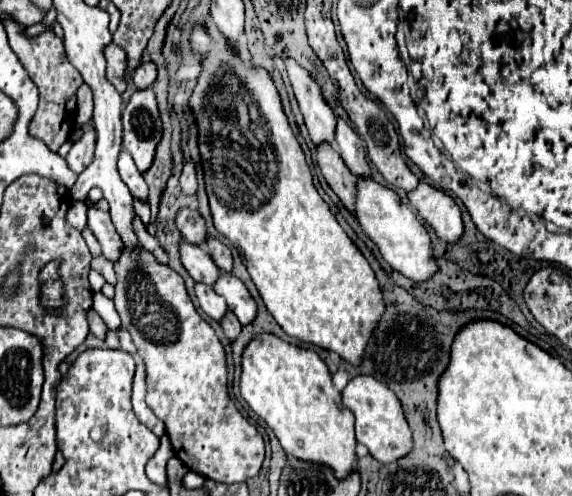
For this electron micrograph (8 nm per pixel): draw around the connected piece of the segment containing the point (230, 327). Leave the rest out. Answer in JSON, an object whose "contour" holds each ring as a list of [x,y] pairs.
{"contour":[[[232,312],[226,314],[226,318],[220,322],[220,326],[222,326],[222,330],[224,330],[224,334],[228,336],[230,342],[234,342],[234,340],[238,338],[240,330],[242,330],[242,324],[238,322],[238,318],[236,318]]]}

